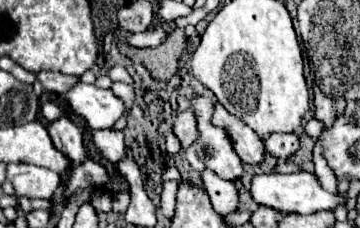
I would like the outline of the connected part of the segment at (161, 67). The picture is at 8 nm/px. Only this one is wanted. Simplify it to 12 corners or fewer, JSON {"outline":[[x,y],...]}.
{"outline":[[174,30],[156,48],[118,50],[148,68],[152,78],[170,80],[186,50],[186,34]]}

